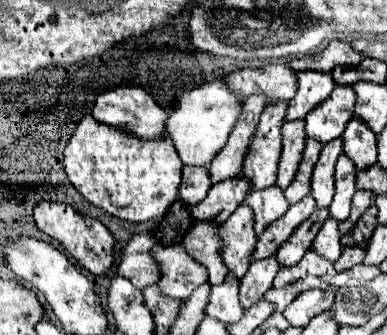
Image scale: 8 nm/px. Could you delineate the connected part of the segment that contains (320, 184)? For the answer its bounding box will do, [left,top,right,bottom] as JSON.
[310,140,342,208]

